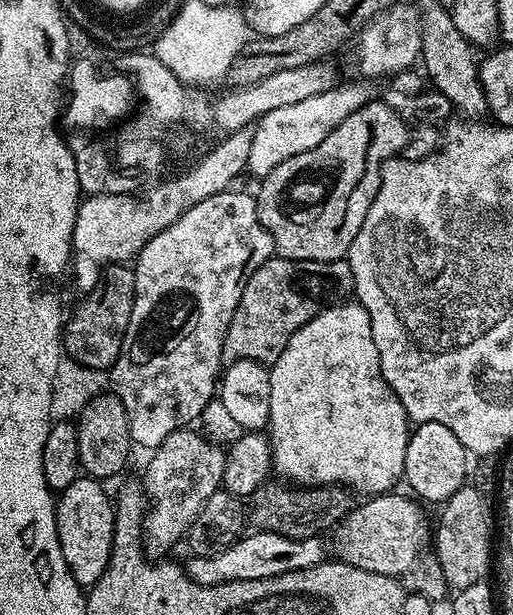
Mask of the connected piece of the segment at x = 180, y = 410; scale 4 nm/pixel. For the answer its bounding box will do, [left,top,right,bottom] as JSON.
[109,192,275,451]

